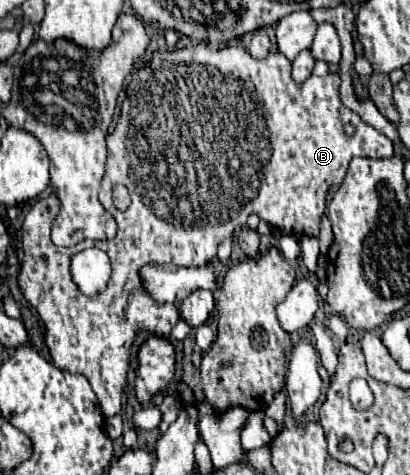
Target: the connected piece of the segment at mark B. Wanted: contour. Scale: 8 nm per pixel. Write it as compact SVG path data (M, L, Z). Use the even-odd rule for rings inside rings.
M199 44L171 52L153 52L149 64L133 74L133 80L127 86L127 100L129 122L123 122L121 116L115 130L106 138L109 154L99 190L101 206L117 220L117 236L101 242L85 240L71 248L55 246L51 242L51 224L61 208L55 194L35 202L21 229L24 257L19 284L29 304L45 322L45 342L51 358L57 368L83 374L89 380L105 418L121 412L129 352L135 334L145 330L149 334L169 336L179 318L177 306L159 306L145 294L139 280L139 268L143 264L161 262L175 266L205 266L215 258L217 246L223 238L233 238L235 230L246 226L251 212L261 220L267 220L277 230L285 230L285 234L319 236L319 220L325 212L327 192L333 184L343 182L352 158L393 156L393 142L341 104L339 74L327 74L325 78L309 76L303 84L295 84L291 78L291 62L281 52L271 52L265 60L255 60L241 46L211 50L205 44ZM347 123L357 128L353 136L347 136L343 130ZM117 182L125 184L131 194L131 204L125 212L119 212L111 200L111 192ZM91 246L109 252L113 260L113 274L105 292L93 298L79 292L69 268L71 256Z

